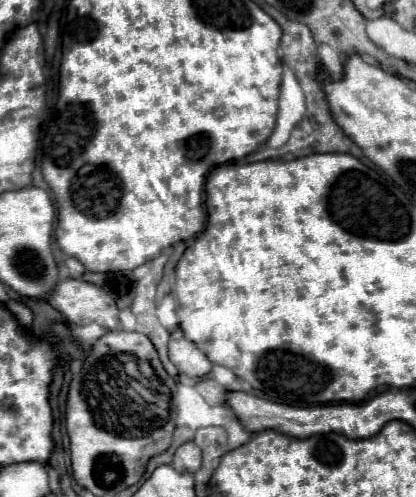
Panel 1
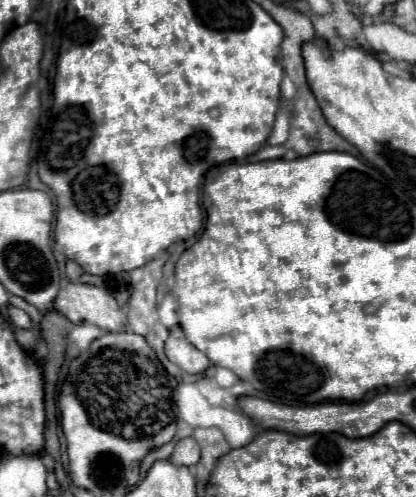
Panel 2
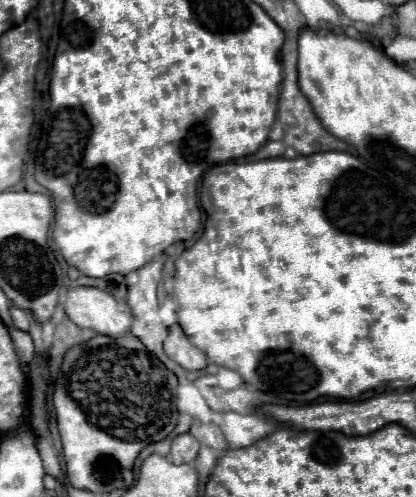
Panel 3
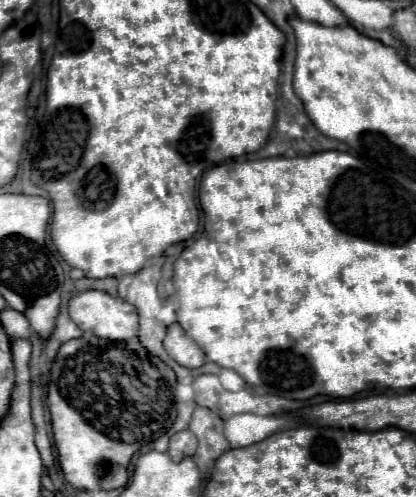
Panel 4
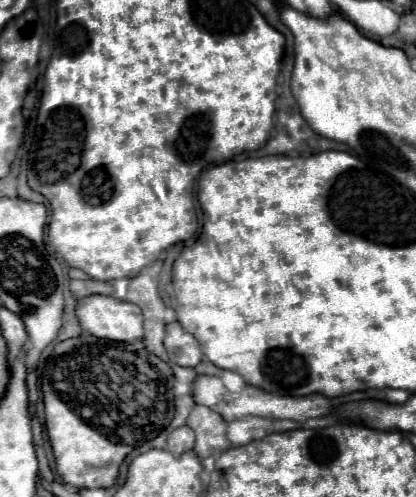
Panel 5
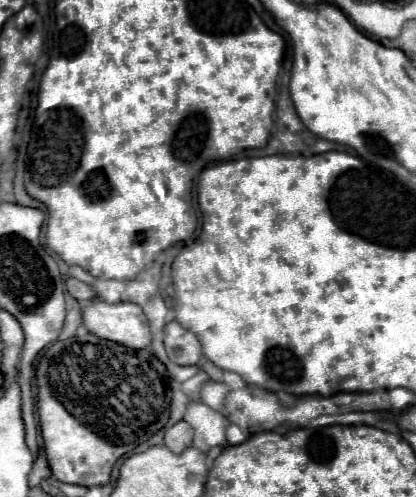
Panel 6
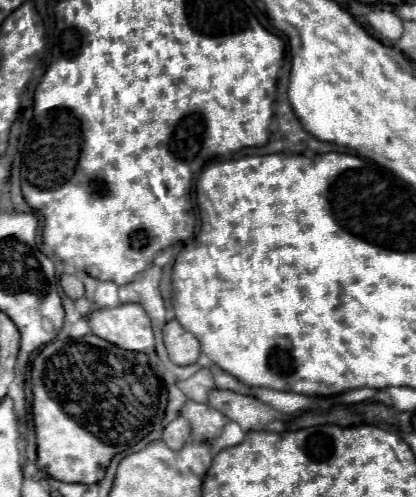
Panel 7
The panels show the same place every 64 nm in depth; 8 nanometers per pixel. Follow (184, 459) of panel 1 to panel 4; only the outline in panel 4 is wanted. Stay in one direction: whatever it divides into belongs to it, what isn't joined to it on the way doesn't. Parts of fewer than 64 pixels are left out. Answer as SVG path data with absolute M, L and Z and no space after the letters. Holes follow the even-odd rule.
M182 430L182 432L176 432L172 438L170 438L170 448L168 448L168 454L174 462L180 462L188 456L192 456L196 452L198 444L196 444L196 436L192 436L192 432L188 430Z

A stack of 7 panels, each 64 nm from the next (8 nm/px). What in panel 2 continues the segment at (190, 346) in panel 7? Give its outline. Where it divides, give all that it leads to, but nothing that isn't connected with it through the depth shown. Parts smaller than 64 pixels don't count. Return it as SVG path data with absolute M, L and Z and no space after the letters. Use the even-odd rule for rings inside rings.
M172 324L166 326L168 328L168 340L166 340L166 356L170 362L174 362L176 366L180 366L184 372L188 374L202 374L208 370L210 360L206 358L206 354L202 354L198 348L194 348L186 338L180 326Z

